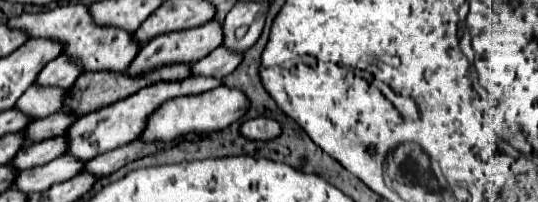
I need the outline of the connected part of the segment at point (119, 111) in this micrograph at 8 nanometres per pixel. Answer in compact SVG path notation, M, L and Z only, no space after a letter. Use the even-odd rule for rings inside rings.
M187 77L175 83L153 83L151 87L143 87L143 91L137 91L135 95L129 95L127 99L121 99L119 103L111 103L111 107L101 107L99 111L91 111L83 117L77 117L69 131L65 131L67 137L67 151L65 155L71 155L79 161L89 161L101 153L107 153L115 147L127 145L139 137L139 133L145 129L149 113L153 113L161 103L173 97L181 95L197 95L209 89L219 87L221 81L215 77Z

